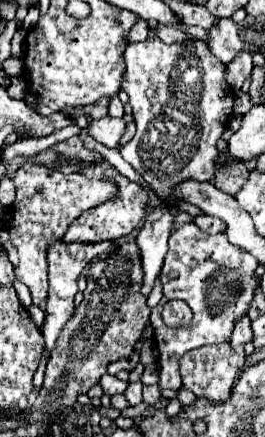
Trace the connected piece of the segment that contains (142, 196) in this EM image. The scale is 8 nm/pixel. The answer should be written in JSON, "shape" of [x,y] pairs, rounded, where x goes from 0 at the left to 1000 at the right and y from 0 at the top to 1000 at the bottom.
{"shape":[[[389,368],[381,378],[351,378],[351,382],[321,382],[306,391],[328,405],[374,405],[389,414],[426,414],[442,423],[449,446],[434,446],[426,455],[411,455],[389,469],[366,469],[336,483],[321,483],[298,501],[283,501],[260,524],[238,538],[245,556],[366,556],[366,551],[404,551],[404,547],[442,547],[464,538],[487,538],[525,510],[532,501],[555,492],[555,442],[502,414],[487,414],[472,400],[442,396],[434,382],[419,382],[404,368]]]}

